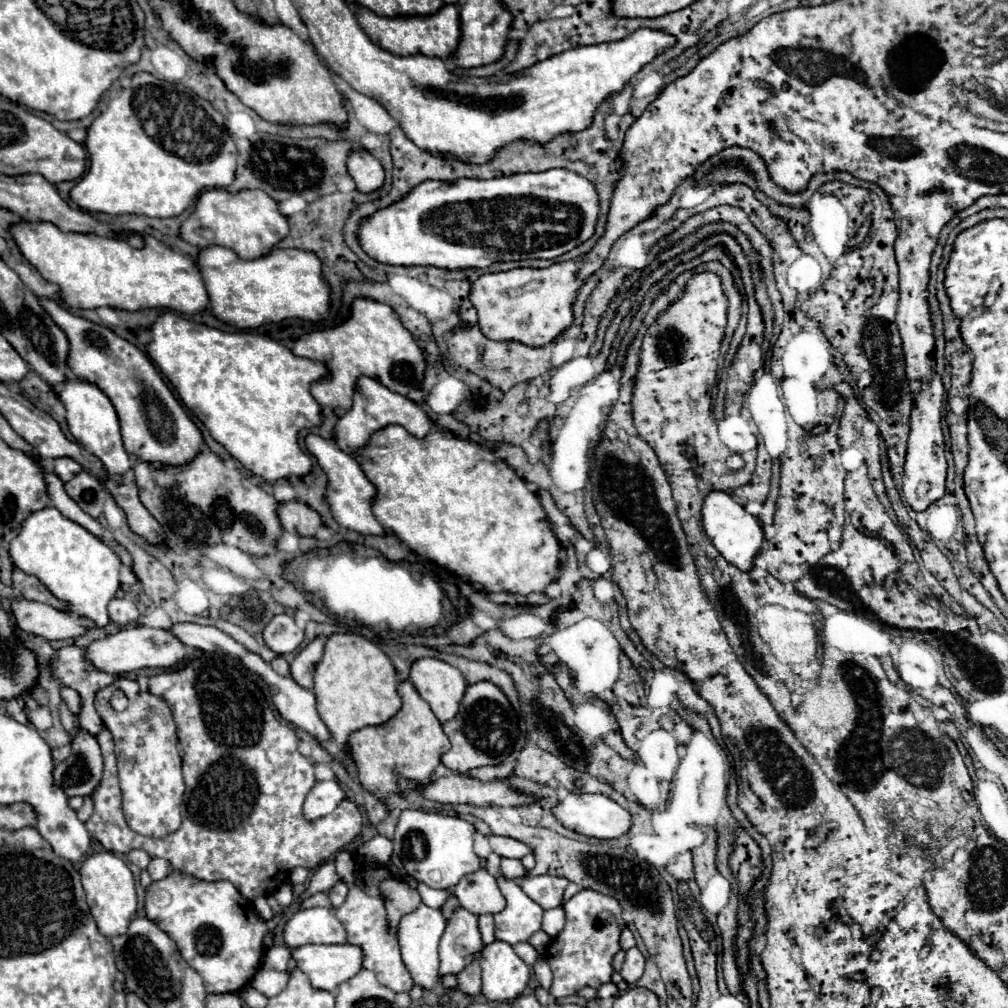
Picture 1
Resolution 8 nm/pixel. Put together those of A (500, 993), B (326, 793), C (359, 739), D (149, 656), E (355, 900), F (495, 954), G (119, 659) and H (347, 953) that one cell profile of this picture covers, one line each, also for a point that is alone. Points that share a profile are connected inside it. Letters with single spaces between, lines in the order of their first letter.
A F
B
C
D G
E
H

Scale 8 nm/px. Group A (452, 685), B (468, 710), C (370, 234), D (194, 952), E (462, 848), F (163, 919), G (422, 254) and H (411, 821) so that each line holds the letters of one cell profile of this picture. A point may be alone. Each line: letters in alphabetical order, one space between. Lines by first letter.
A
B
C G
D F
E H

